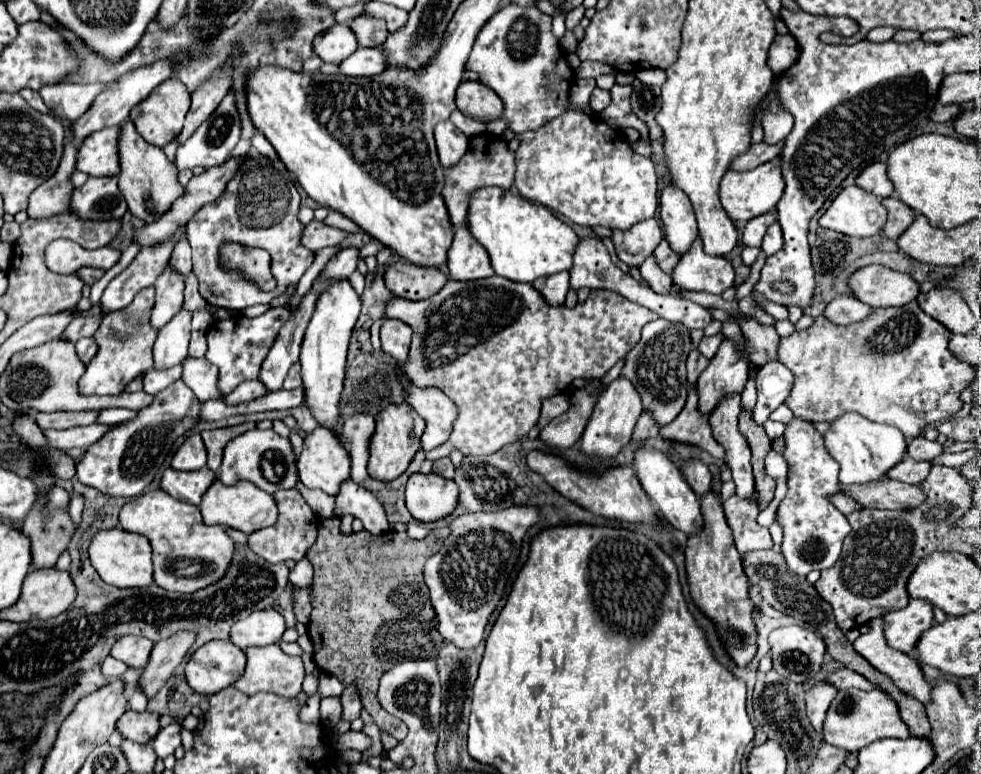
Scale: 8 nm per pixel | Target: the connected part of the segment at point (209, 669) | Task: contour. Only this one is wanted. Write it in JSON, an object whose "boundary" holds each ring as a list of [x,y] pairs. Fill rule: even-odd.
{"boundary":[[[211,640],[191,656],[185,678],[197,694],[211,696],[241,678],[245,662],[245,652],[231,640]]]}

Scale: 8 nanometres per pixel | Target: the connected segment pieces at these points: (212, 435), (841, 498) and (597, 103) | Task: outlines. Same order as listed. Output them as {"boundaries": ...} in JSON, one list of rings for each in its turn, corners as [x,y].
{"boundaries":[[[[245,422],[245,424],[239,424],[239,426],[231,426],[231,428],[219,428],[219,430],[205,430],[201,432],[201,438],[205,442],[205,448],[207,448],[207,466],[217,472],[219,466],[221,466],[221,458],[223,458],[223,448],[229,440],[233,440],[235,436],[247,432],[247,430],[253,430],[255,424],[253,422]]],[[[841,492],[837,496],[831,496],[831,500],[833,500],[833,506],[837,506],[837,510],[841,510],[843,514],[851,514],[855,510],[861,510],[861,506],[855,500],[851,500],[849,496],[845,496]]],[[[595,88],[593,94],[591,94],[591,108],[593,108],[593,112],[601,112],[609,104],[611,104],[609,92],[607,90],[601,90],[601,88]]]]}

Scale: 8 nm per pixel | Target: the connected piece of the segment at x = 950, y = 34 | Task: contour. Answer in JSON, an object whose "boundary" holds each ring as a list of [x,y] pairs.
{"boundary":[[[929,30],[921,38],[923,40],[931,40],[931,42],[943,42],[943,40],[955,38],[955,36],[957,36],[957,32],[953,32],[953,30]]]}

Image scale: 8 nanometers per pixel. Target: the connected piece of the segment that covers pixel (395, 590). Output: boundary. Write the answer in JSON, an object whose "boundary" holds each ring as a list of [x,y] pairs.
{"boundary":[[[341,518],[321,520],[319,536],[305,554],[305,558],[313,564],[313,590],[311,590],[311,620],[309,620],[309,636],[313,640],[315,652],[313,658],[319,668],[327,674],[337,676],[345,686],[355,682],[361,694],[363,708],[373,716],[379,728],[391,734],[397,740],[406,737],[406,728],[394,725],[399,721],[389,716],[377,702],[377,684],[381,674],[385,674],[393,664],[401,660],[417,660],[417,658],[437,658],[439,650],[447,644],[437,632],[437,616],[429,600],[429,588],[423,582],[423,566],[429,556],[439,552],[441,544],[449,536],[449,526],[441,530],[431,530],[423,540],[411,540],[405,532],[389,530],[381,536],[371,536],[365,530],[357,534],[341,532]]]}

